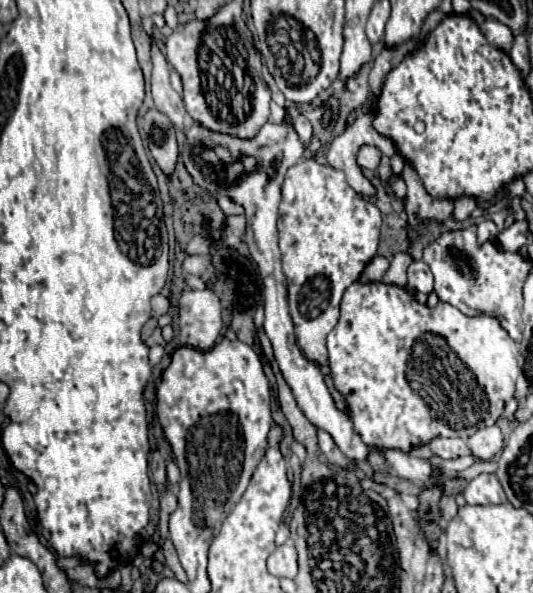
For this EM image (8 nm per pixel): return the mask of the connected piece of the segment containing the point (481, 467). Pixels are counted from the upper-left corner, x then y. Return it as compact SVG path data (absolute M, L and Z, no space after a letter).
M476 459L476 463L474 463L470 469L462 471L462 473L456 473L456 475L462 477L462 479L466 479L466 481L470 481L470 479L474 479L474 477L480 475L480 473L496 473L496 461L494 461L494 459L492 459L492 461Z

